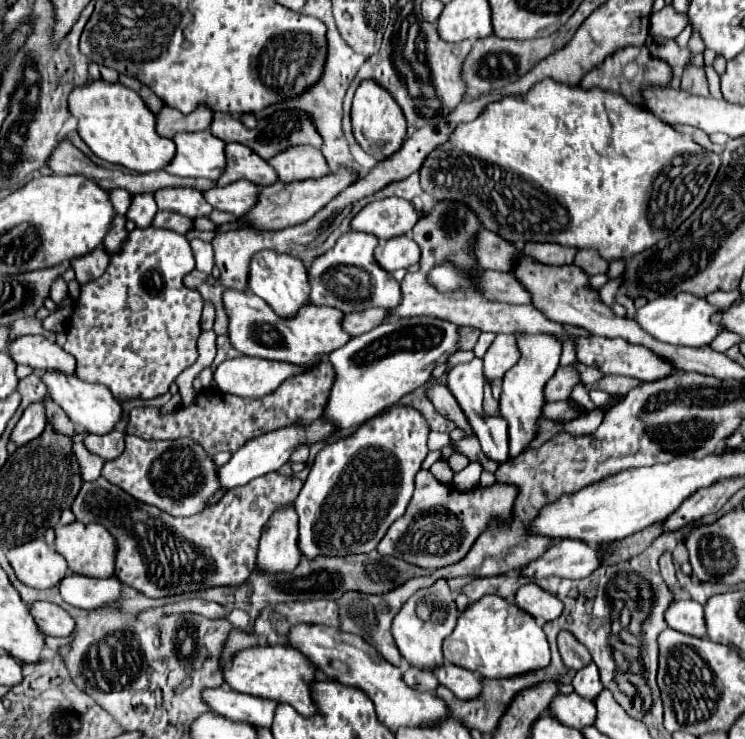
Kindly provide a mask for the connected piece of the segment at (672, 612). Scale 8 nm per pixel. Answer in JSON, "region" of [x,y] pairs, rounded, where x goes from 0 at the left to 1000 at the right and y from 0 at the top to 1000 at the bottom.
{"region":[[[909,812],[898,820],[898,825],[893,828],[893,839],[898,844],[898,850],[925,858],[925,861],[936,861],[936,863],[946,863],[946,834],[944,834],[944,820],[933,812]]]}

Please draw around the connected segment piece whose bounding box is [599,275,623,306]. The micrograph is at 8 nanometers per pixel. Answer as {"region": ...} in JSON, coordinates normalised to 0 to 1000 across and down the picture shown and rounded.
{"region":[[[835,372],[827,378],[817,379],[805,392],[804,401],[811,411],[819,414],[824,407],[828,395],[835,384]]]}

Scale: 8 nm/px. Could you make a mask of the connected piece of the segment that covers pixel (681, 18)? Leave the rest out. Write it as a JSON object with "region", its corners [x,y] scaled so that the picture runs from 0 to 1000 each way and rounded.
{"region":[[[895,5],[890,14],[874,19],[874,35],[871,43],[877,49],[890,49],[890,51],[909,51],[919,35],[925,32],[919,19],[911,19],[903,5]]]}

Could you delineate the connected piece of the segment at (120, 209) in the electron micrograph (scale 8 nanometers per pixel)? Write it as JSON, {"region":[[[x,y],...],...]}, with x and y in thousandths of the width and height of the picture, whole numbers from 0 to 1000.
{"region":[[[154,254],[152,260],[146,260],[146,268],[149,268],[149,276],[152,276],[154,287],[168,292],[168,287],[170,287],[170,281],[176,276],[176,263],[168,260],[168,257],[162,257],[162,254]]]}

